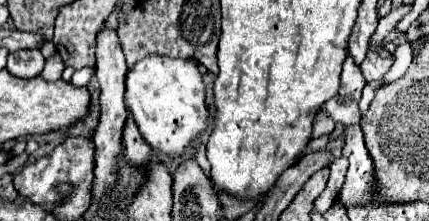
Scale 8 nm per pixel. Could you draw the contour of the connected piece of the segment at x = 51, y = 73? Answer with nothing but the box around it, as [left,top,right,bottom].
[40,54,64,80]

